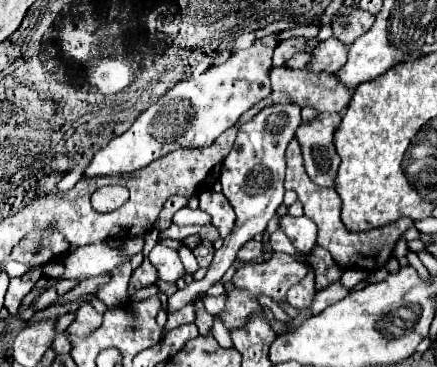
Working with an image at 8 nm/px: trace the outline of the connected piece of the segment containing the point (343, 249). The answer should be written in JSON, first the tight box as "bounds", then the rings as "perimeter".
{"bounds":[285,139,413,269],"perimeter":[[[293,139],[287,147],[287,177],[285,177],[285,189],[293,189],[299,195],[299,201],[303,203],[304,215],[307,215],[319,229],[319,239],[317,243],[327,249],[333,259],[343,265],[343,267],[365,267],[365,269],[375,269],[375,267],[383,267],[387,263],[387,259],[391,257],[395,243],[399,241],[401,233],[407,231],[409,227],[413,227],[413,221],[409,217],[401,217],[395,223],[365,231],[365,233],[351,233],[349,229],[345,229],[339,211],[341,211],[341,199],[337,195],[335,189],[321,189],[317,187],[305,173],[303,167],[303,157],[301,157],[301,145],[297,139]]]}

